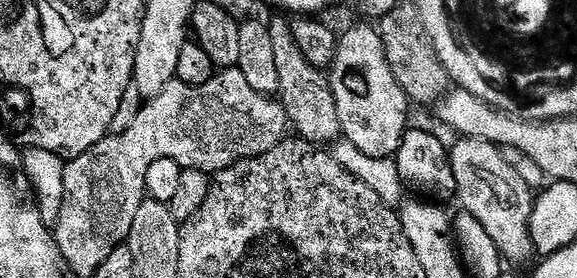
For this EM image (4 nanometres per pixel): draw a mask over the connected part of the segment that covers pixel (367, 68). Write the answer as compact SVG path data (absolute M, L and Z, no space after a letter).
M359 23L353 29L341 34L338 38L338 48L332 60L334 70L329 70L328 84L334 94L336 111L342 124L345 140L351 141L364 155L376 159L394 157L401 147L402 137L408 130L406 112L412 108L398 75L389 57L386 56L386 43L382 40L381 32L373 24Z

